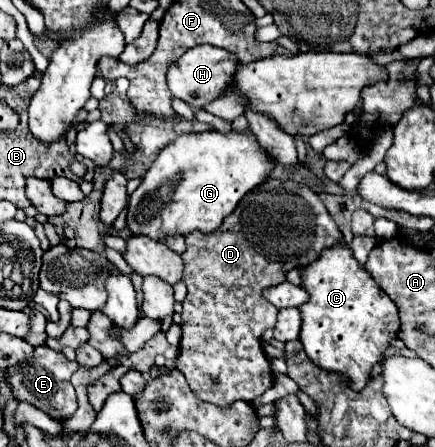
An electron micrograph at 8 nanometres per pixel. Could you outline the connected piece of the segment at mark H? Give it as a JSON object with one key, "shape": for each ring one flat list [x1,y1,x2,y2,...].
{"shape":[[196,45,170,65,170,69,166,73,166,83,174,97,178,97,184,103,188,103,190,107,198,109,222,95,222,91,230,83,236,67,238,67,238,59,232,53,222,51,220,47,214,47,214,45]]}

